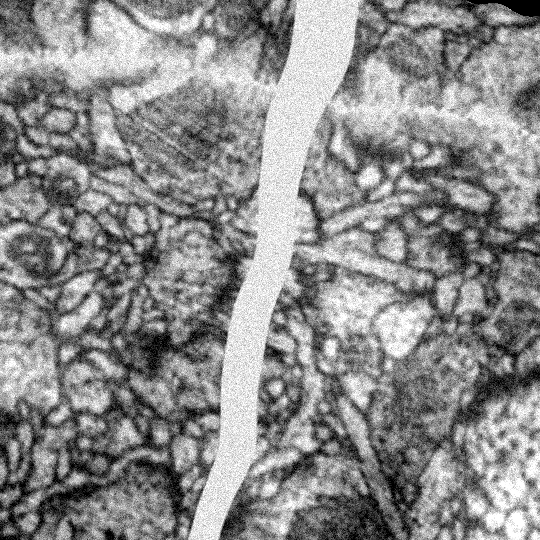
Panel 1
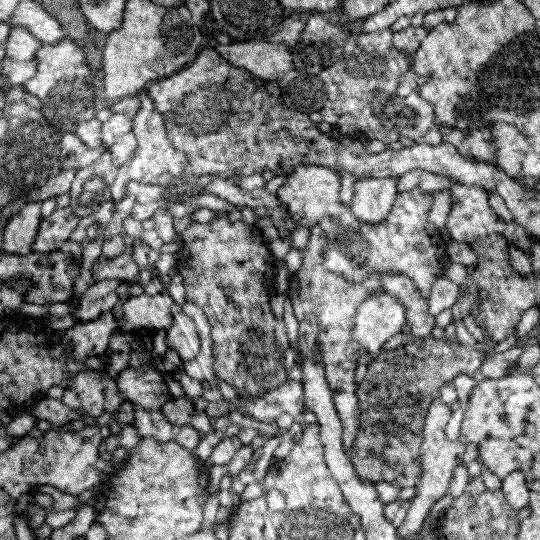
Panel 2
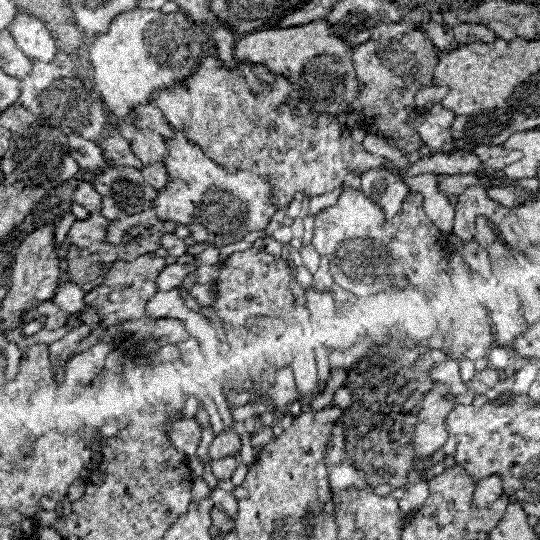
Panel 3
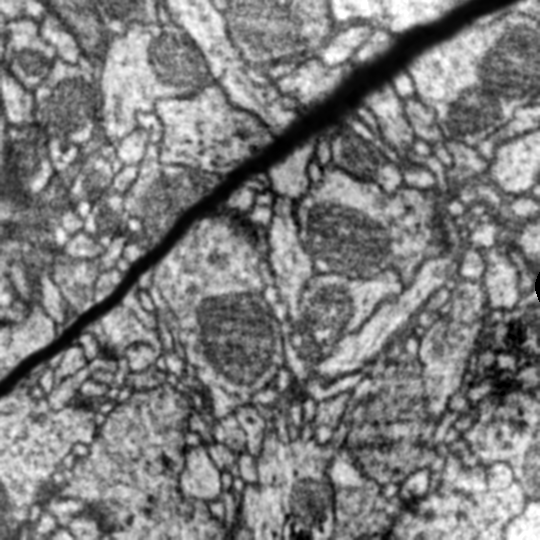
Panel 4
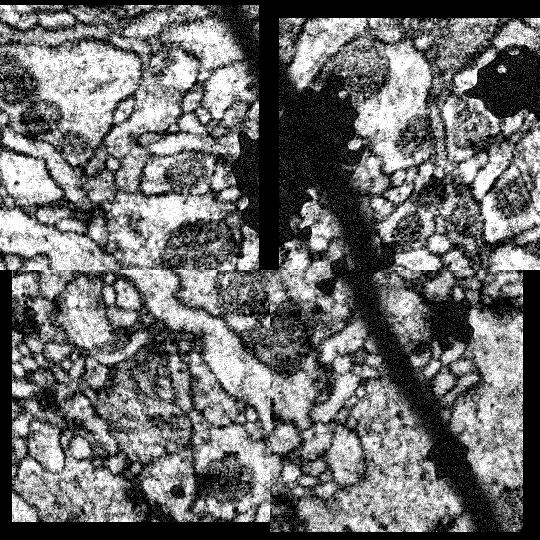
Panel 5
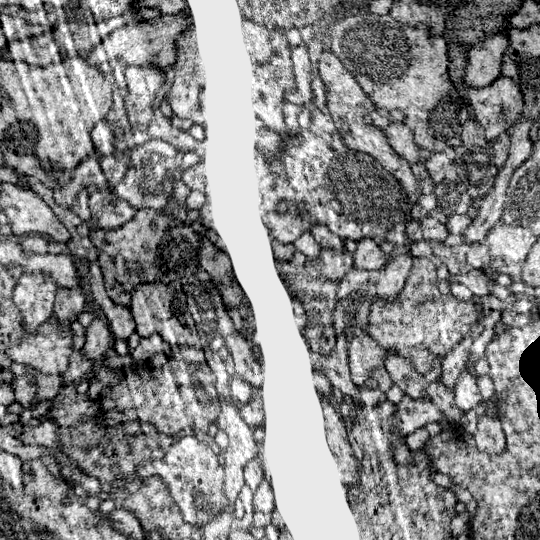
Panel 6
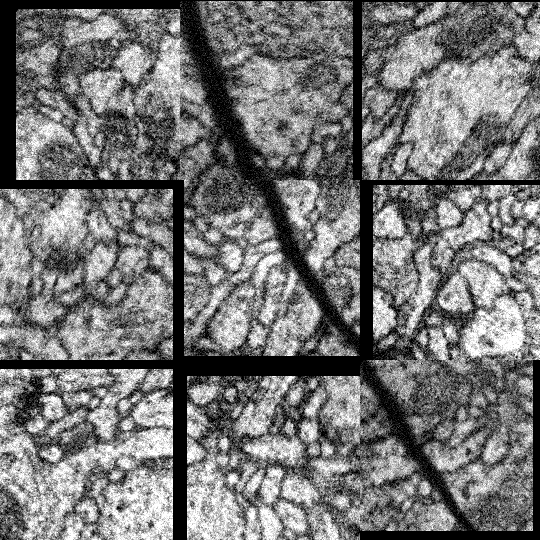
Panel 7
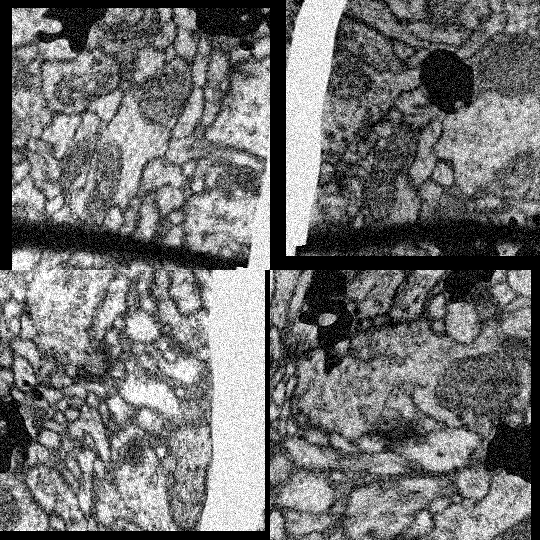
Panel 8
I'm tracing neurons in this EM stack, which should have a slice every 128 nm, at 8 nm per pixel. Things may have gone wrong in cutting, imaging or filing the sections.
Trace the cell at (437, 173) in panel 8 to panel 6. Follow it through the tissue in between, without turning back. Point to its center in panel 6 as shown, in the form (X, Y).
(102, 135)

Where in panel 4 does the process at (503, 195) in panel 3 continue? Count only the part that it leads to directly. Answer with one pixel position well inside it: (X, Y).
(524, 207)

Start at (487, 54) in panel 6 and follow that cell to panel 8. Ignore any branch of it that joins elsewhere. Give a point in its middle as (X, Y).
(106, 106)

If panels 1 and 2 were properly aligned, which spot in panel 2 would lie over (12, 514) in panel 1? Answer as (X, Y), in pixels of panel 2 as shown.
(44, 506)

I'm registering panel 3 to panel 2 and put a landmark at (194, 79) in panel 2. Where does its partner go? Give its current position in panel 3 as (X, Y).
(201, 89)

